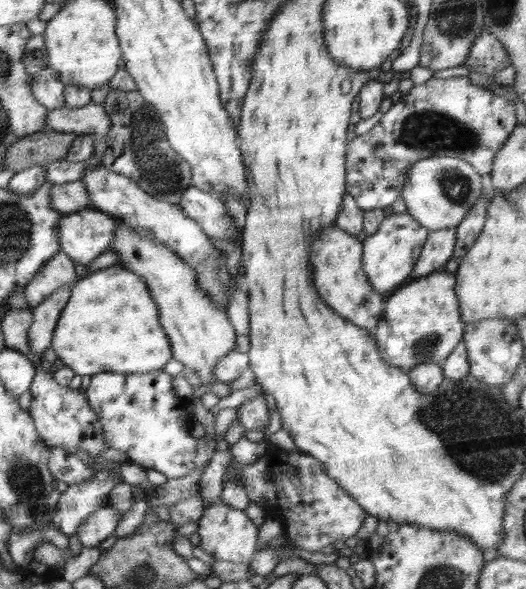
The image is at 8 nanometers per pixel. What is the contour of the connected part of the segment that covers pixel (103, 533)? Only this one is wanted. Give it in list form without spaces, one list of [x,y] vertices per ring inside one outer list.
[[[106,505],[91,513],[84,523],[80,524],[75,535],[83,547],[97,547],[116,531],[121,519],[122,516],[116,508]]]

